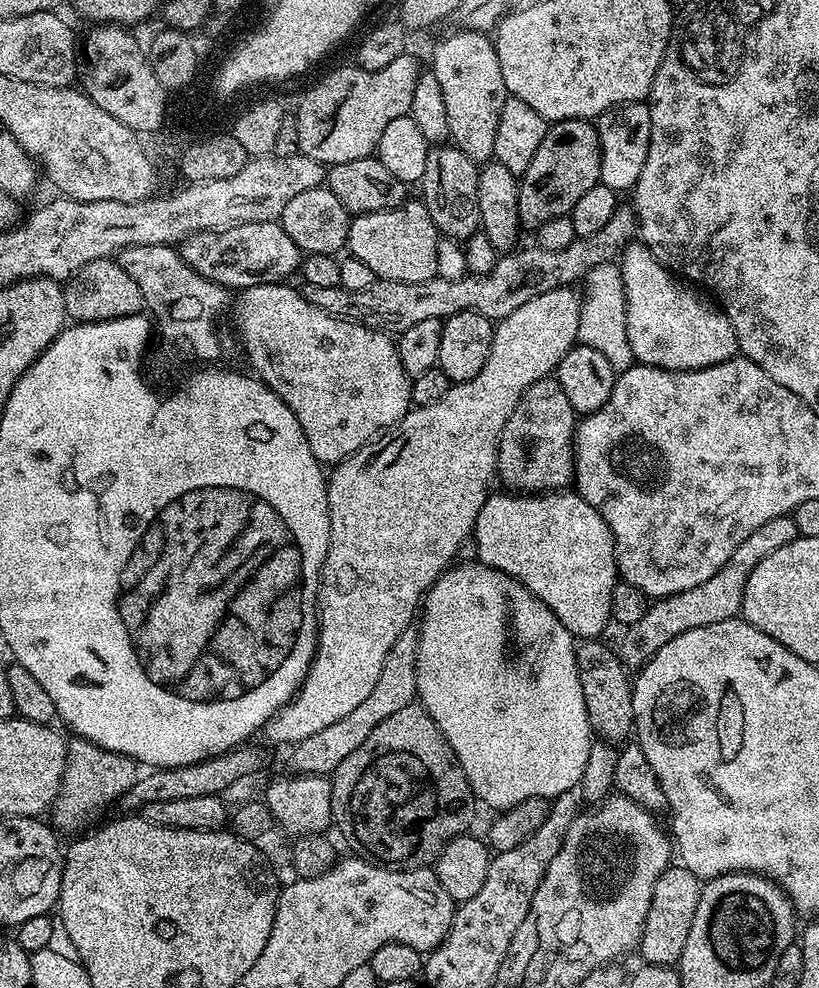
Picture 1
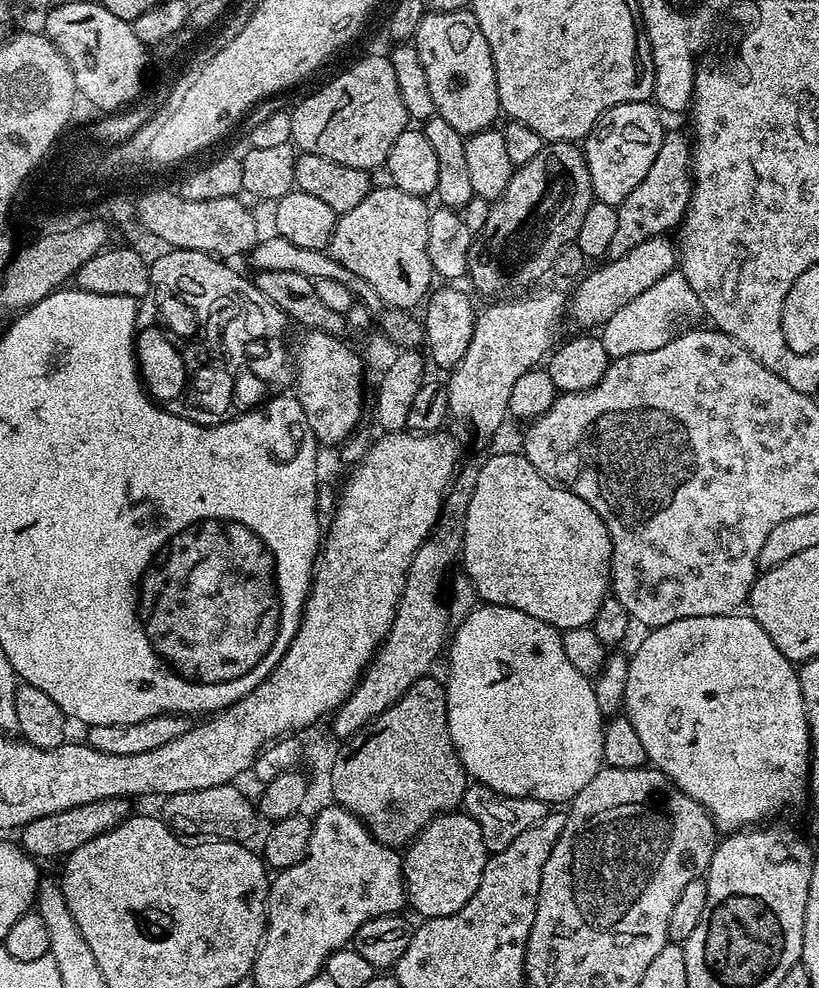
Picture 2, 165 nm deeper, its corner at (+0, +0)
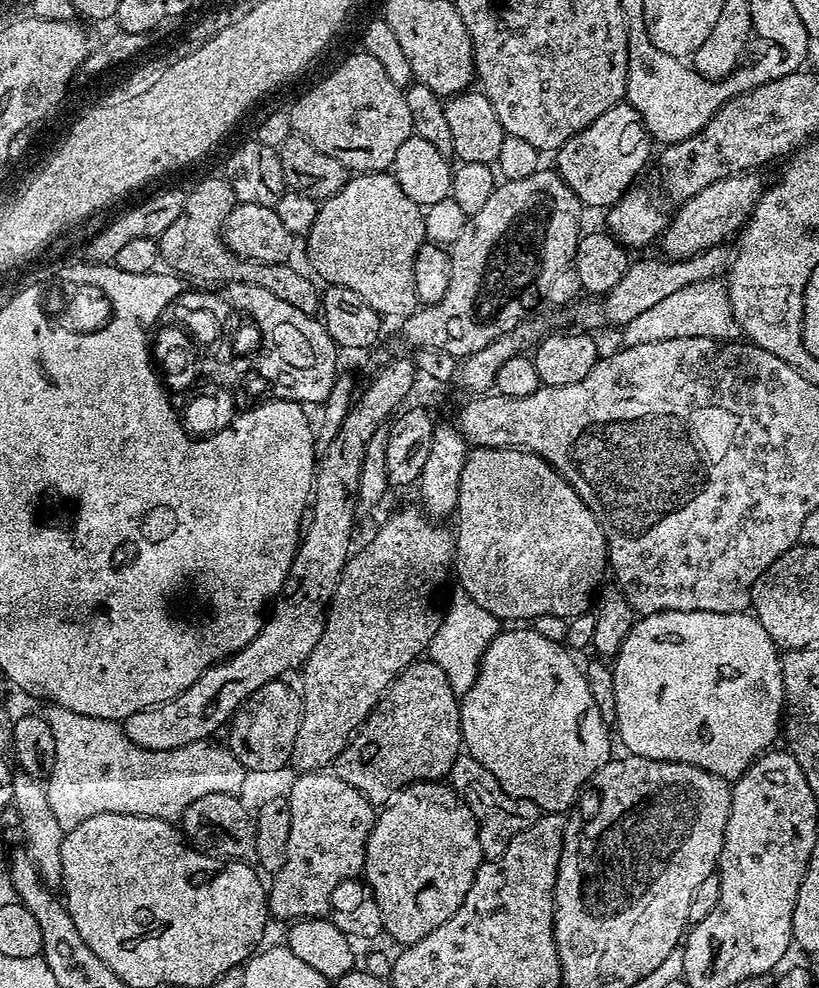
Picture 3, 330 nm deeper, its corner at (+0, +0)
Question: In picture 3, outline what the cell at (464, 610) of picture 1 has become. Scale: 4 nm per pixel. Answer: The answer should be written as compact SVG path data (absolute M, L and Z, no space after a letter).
M512 626L509 628L512 628L509 632L500 630L490 642L489 648L480 660L477 680L469 692L460 700L460 739L467 755L473 756L478 762L482 762L482 766L486 766L486 770L490 770L490 774L494 774L494 778L498 778L498 786L502 786L502 790L506 790L506 794L534 802L540 807L541 813L559 812L564 814L567 813L567 808L569 811L575 805L582 789L591 780L592 775L613 755L613 737L610 735L609 725L602 718L602 714L598 714L594 694L590 694L590 686L586 682L581 665L576 665L576 660L572 657L575 655L561 641L542 638L542 634L538 634L530 626Z

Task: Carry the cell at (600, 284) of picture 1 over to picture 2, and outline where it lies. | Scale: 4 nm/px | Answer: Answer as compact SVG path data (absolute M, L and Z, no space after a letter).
M678 270L667 272L650 290L642 290L634 302L626 302L618 314L614 314L602 326L599 333L602 346L606 346L606 354L610 358L642 354L646 350L658 350L658 346L666 346L674 335L676 323L683 316L692 316L701 311L698 294L690 290L690 282Z

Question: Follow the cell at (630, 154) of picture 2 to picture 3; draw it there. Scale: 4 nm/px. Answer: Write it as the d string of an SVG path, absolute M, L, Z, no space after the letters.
M621 102L610 106L606 114L594 118L574 138L570 138L555 153L555 171L578 194L585 209L601 208L607 210L624 197L624 193L637 183L636 175L648 164L652 156L654 141L648 135L646 126L631 104Z

